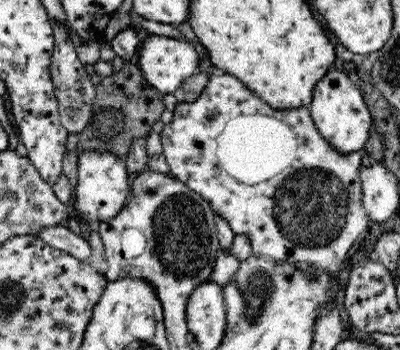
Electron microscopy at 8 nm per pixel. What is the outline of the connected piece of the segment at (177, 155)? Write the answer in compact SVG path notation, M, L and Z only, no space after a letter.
M215 72L208 78L207 87L196 100L193 100L191 103L178 103L176 105L173 120L168 125L165 125L165 129L160 135L163 152L165 153L167 164L169 164L172 177L181 181L188 189L195 191L206 202L209 202L215 215L223 218L231 226L231 230L233 230L235 235L246 235L249 238L249 242L251 242L253 256L273 262L285 262L291 264L293 268L307 270L309 274L315 276L315 280L319 278L319 281L321 281L321 277L326 279L327 276L329 278L337 278L351 246L355 243L357 237L361 233L366 232L369 227L370 217L365 211L362 200L360 171L365 153L360 150L353 154L343 154L333 148L317 130L310 108L307 105L287 110L277 109L265 103L245 83L237 79L237 77L233 77L233 75Z

